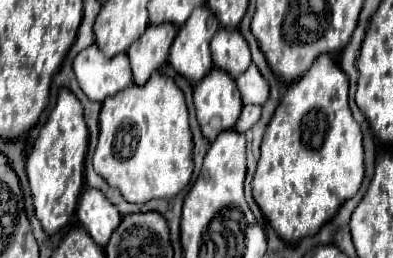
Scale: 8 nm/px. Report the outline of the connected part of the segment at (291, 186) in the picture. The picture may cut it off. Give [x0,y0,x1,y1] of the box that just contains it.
[253,54,363,242]

